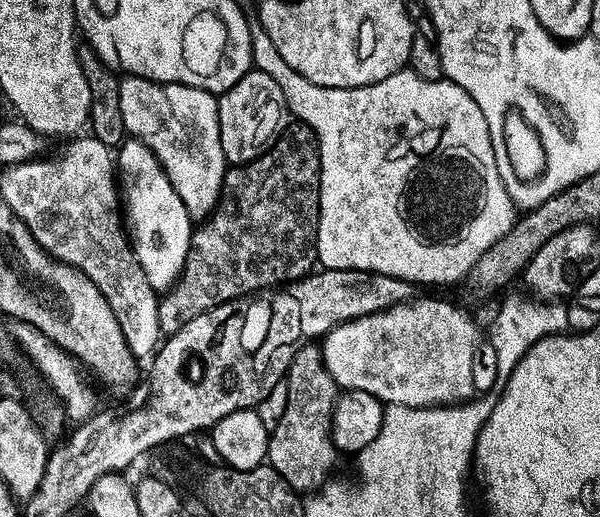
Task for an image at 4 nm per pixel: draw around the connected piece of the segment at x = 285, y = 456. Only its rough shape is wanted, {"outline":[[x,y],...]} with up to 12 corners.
{"outline":[[321,348],[288,370],[267,462],[297,493],[333,478],[338,388]]}

